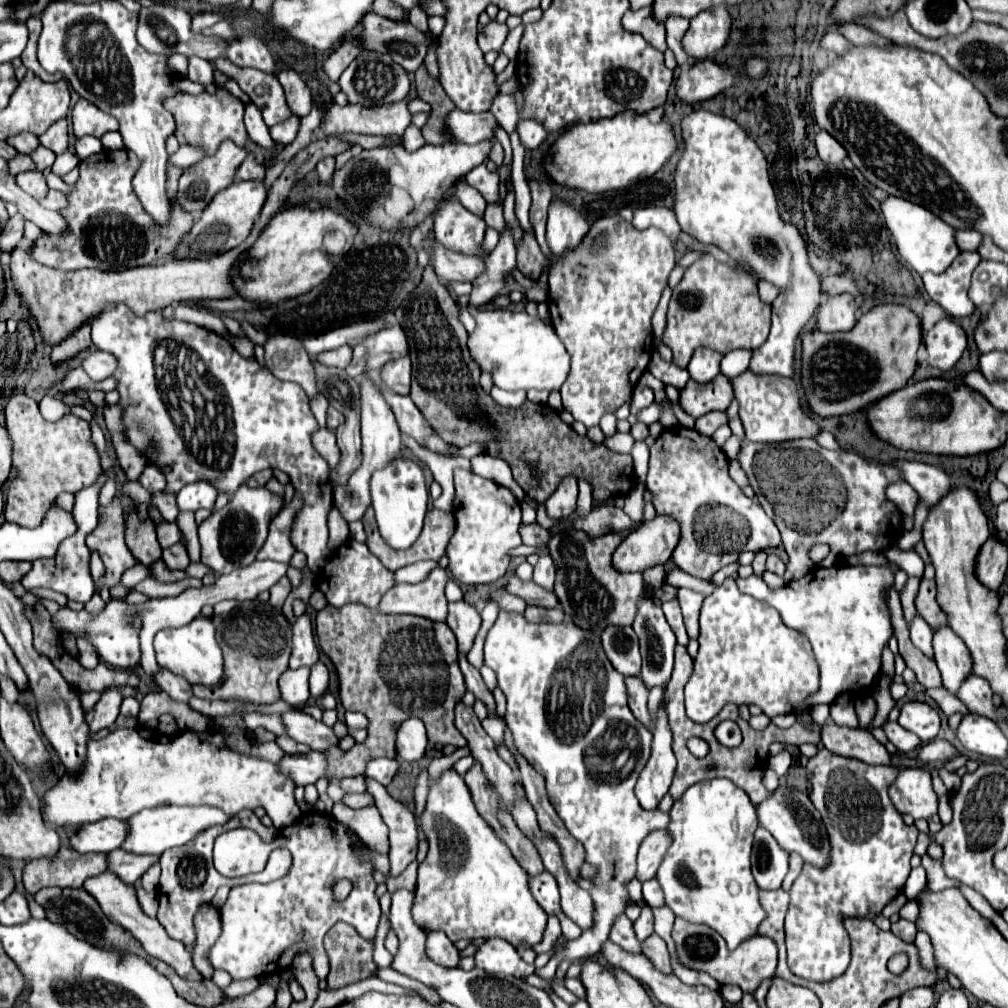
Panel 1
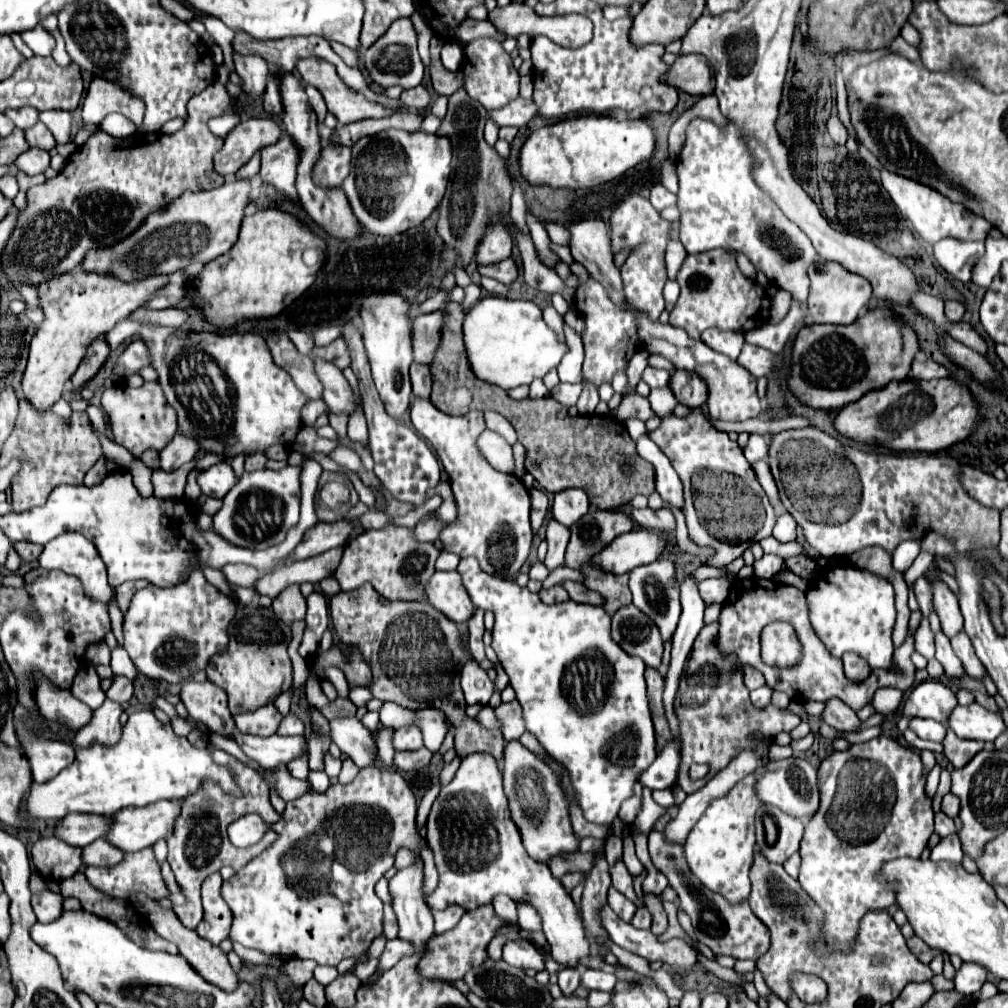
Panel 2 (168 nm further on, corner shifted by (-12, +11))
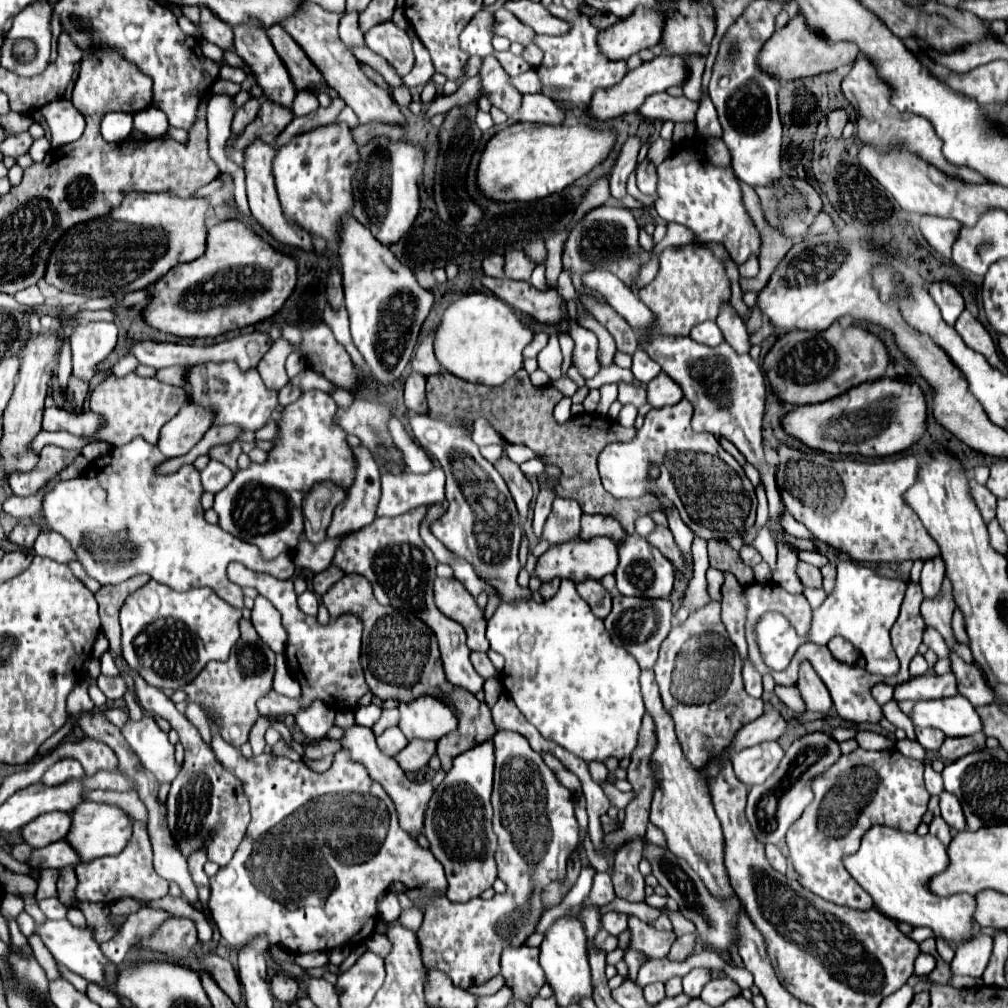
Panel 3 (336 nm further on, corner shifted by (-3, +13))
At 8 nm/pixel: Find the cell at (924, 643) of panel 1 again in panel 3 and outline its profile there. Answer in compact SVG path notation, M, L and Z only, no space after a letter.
M957 653L949 655L949 663L951 663L951 673L957 679L959 695L967 697L975 707L993 703L993 691L987 687L979 669L973 663L967 665Z

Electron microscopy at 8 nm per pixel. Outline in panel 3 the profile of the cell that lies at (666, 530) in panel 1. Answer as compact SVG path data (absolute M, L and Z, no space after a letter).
M595 537L589 541L567 541L561 545L553 545L547 553L543 553L537 561L535 575L541 581L551 581L553 577L559 579L571 579L571 581L583 581L583 579L601 579L609 573L615 573L619 565L619 543L609 537Z

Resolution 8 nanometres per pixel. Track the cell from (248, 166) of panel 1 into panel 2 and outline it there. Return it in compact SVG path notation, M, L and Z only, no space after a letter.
M288 135L282 137L278 143L260 149L260 177L262 177L262 181L274 185L276 189L280 189L284 193L288 193L288 197L292 197L292 201L302 207L300 197L296 193L296 169L298 169L298 163L300 163L300 151L296 149L296 143Z

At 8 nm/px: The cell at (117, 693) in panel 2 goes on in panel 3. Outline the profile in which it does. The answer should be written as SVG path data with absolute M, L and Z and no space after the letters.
M99 675L99 677L97 677L97 685L99 685L99 689L105 693L105 697L107 697L109 701L121 699L123 693L125 693L125 689L127 689L123 677L119 677L119 675L117 675L117 677Z

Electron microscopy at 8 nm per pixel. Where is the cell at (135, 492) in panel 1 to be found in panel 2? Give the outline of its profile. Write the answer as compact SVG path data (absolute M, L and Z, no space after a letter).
M204 449L198 451L198 455L188 463L182 465L176 471L164 471L164 469L154 469L152 471L152 485L154 485L154 495L160 499L170 499L170 497L182 497L184 487L186 487L186 475L196 467L196 461L204 457Z

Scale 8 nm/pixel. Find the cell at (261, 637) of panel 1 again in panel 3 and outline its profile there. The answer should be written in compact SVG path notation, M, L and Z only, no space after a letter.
M241 619L239 629L241 637L233 647L229 659L207 663L205 669L183 689L189 701L199 703L205 713L215 715L219 719L221 737L235 747L241 747L247 741L253 723L259 719L255 703L273 689L275 675L275 653L269 651L267 645L261 641L253 623Z

